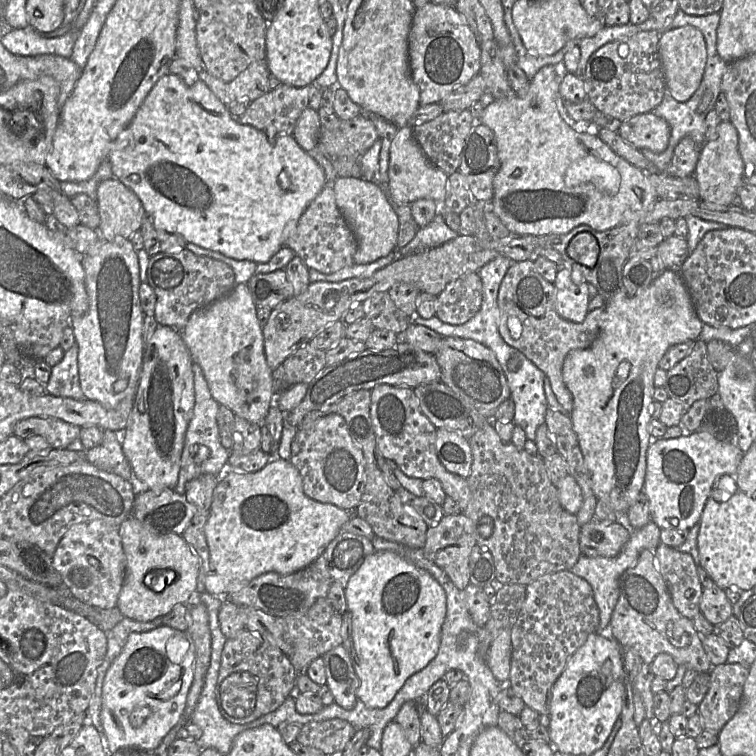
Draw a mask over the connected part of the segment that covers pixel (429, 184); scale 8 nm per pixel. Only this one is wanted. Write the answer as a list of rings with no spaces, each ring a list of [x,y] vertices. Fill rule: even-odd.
[[[412,126],[400,127],[391,142],[386,187],[392,203],[411,204],[418,199],[432,199],[442,204],[446,196],[448,175],[433,165],[416,142]]]

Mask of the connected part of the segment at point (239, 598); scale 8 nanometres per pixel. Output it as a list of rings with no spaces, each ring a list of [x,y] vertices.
[[[321,554],[305,568],[286,575],[276,572],[266,572],[252,579],[239,591],[225,596],[242,607],[252,607],[264,611],[274,617],[302,615],[319,599],[326,598],[329,587],[334,580],[331,578],[326,558]]]

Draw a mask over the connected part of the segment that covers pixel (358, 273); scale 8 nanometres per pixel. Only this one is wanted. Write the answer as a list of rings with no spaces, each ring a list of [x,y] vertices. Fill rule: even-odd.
[[[395,249],[387,256],[379,258],[378,260],[367,264],[355,264],[345,267],[335,273],[324,274],[315,269],[309,269],[310,282],[327,281],[327,282],[340,282],[351,278],[367,278],[372,276],[376,271],[386,267],[393,261],[402,257],[399,250]]]

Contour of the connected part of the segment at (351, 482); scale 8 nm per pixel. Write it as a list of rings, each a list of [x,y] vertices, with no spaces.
[[[330,414],[320,417],[308,428],[298,430],[292,441],[289,461],[298,470],[303,483],[303,491],[309,498],[355,512],[365,487],[366,462],[361,449],[353,442],[342,416]]]

